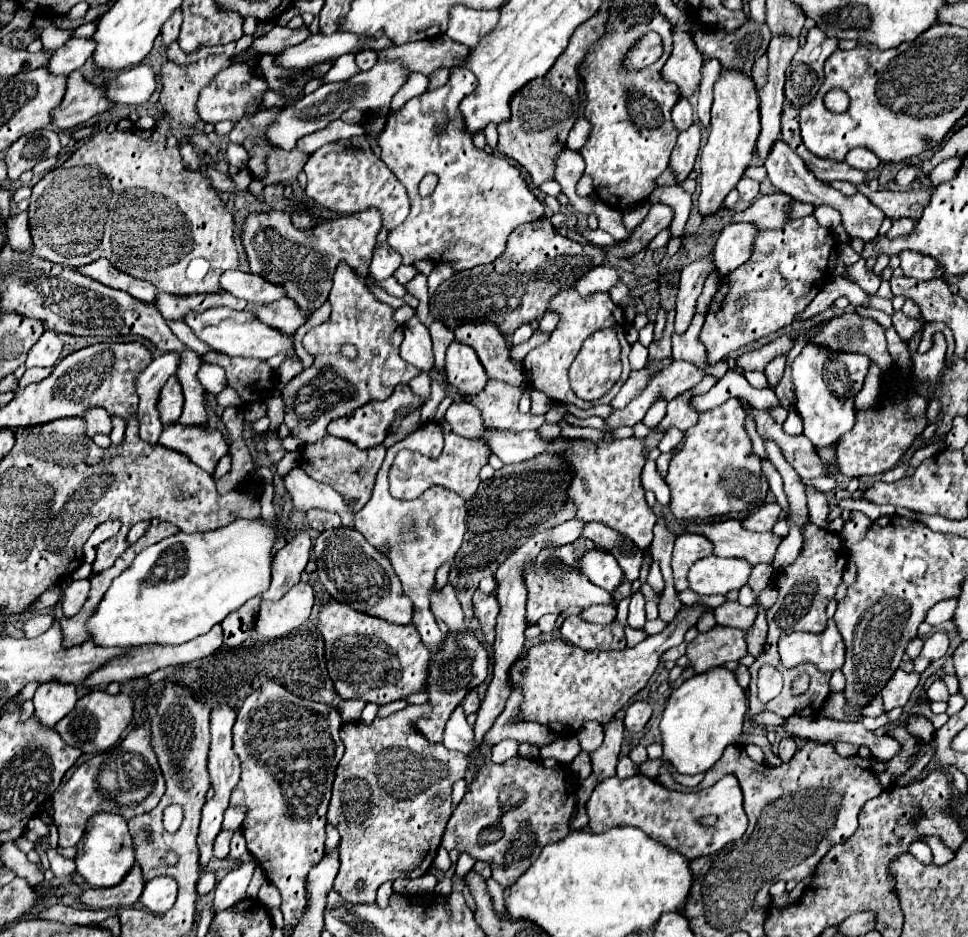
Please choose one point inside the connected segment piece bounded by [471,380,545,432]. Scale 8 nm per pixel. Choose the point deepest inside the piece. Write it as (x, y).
(499, 403)

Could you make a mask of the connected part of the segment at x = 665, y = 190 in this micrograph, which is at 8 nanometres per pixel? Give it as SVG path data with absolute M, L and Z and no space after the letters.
M678 185L655 186L655 190L649 194L649 198L643 204L667 204L675 210L675 218L671 222L671 236L683 238L683 230L691 212L692 197Z

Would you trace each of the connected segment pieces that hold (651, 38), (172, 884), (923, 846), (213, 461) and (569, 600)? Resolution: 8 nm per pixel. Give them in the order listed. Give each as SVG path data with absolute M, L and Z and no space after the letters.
M649 32L647 36L643 36L635 48L631 48L631 52L625 58L625 66L627 68L647 68L649 64L653 64L655 60L659 60L663 52L663 44L661 38L653 32Z
M159 876L145 884L139 900L151 914L161 916L167 910L171 910L171 906L175 904L175 896L177 896L177 882L169 876Z
M913 842L911 846L909 846L909 852L919 860L919 862L925 864L931 864L931 858L933 858L933 854L931 854L931 848L927 846L927 842Z
M179 422L165 428L161 434L161 446L185 454L211 476L215 474L217 462L229 452L229 446L219 430L209 428L209 432L201 432L201 428L183 428Z
M555 562L555 564L557 564L555 568L549 568L547 564L543 564L541 568L537 568L537 564L529 564L525 584L527 584L528 590L527 620L531 624L535 624L545 614L551 614L551 612L559 614L571 606L587 608L587 606L595 606L595 604L615 604L615 598L609 592L591 584L583 574L579 574L577 570L565 572L559 562Z

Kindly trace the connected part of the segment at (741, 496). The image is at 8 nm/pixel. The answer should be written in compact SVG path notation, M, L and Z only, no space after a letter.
M735 398L719 408L699 412L697 424L685 430L683 448L673 456L665 482L671 488L669 510L679 520L749 512L765 502L769 482L763 474L761 458L753 454L751 438L745 430L745 412Z

